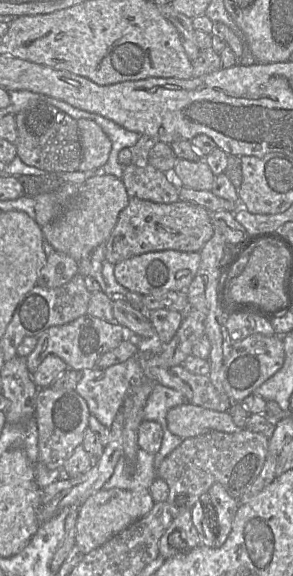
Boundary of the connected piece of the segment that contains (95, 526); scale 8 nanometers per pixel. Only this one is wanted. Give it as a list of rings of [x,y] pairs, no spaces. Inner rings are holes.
[[[100,489],[80,506],[75,544],[87,554],[150,512],[155,502],[148,489]]]

